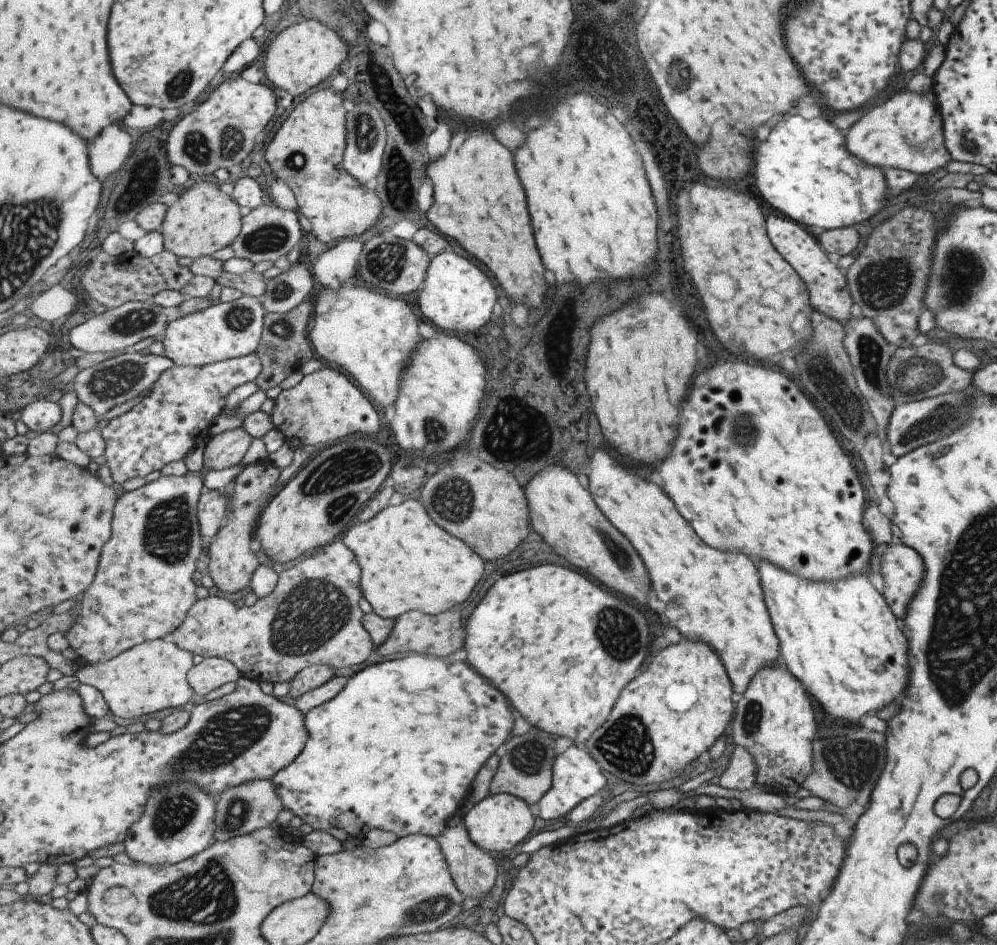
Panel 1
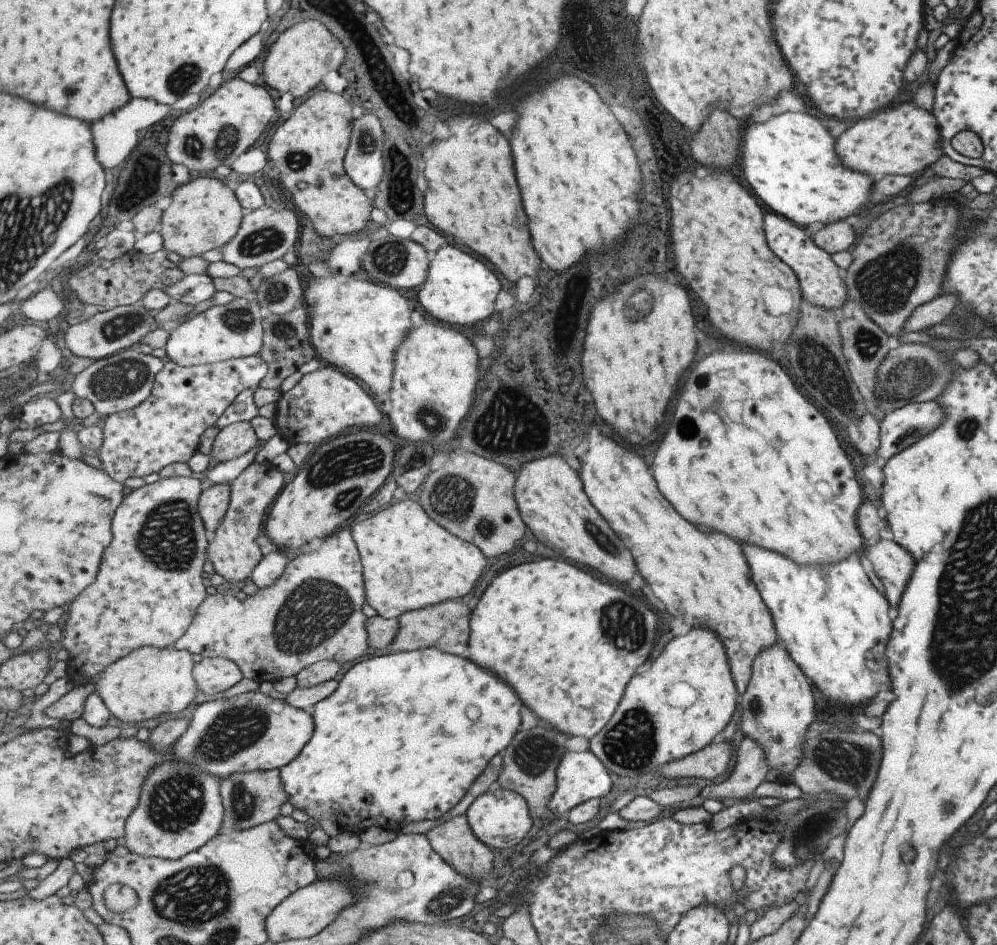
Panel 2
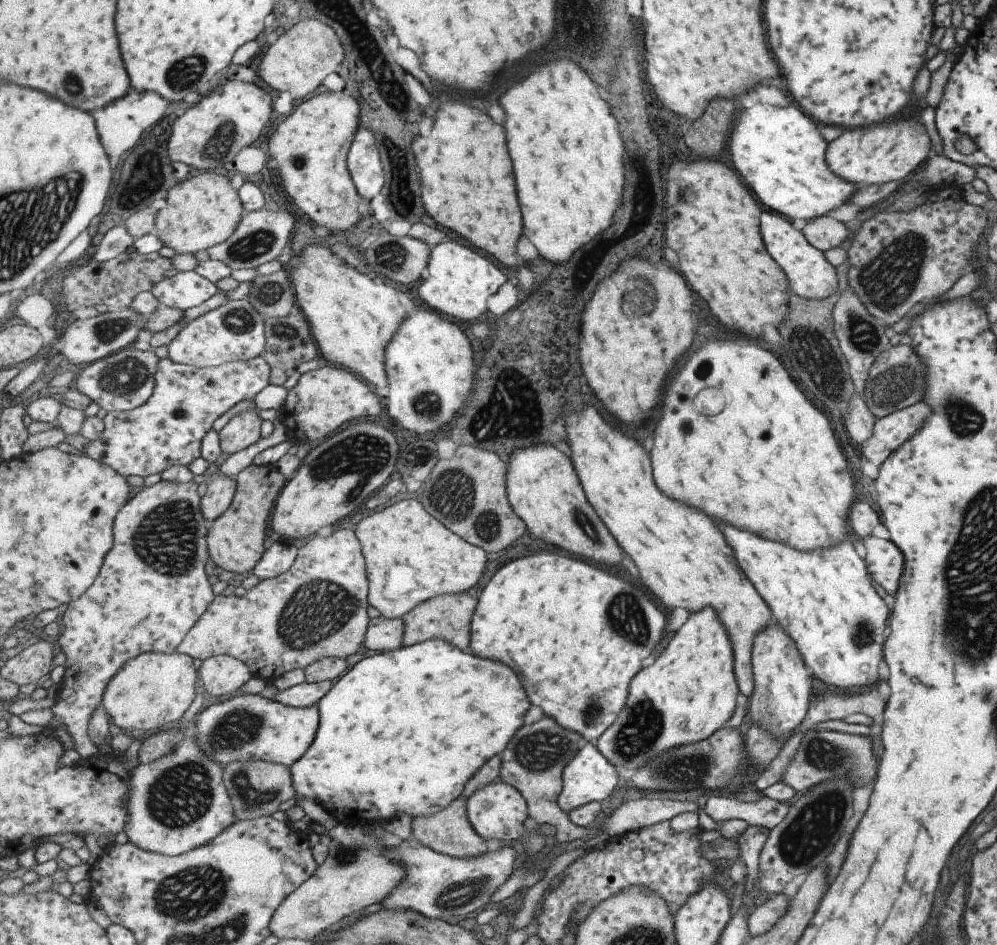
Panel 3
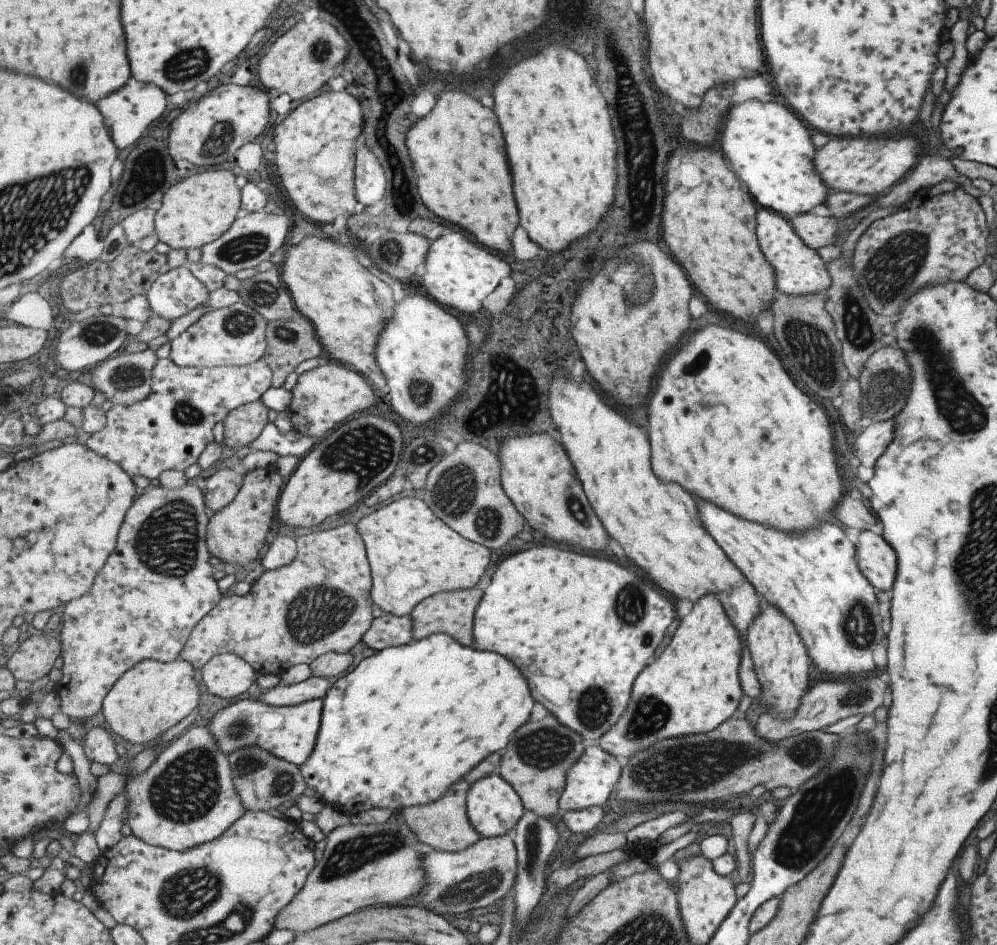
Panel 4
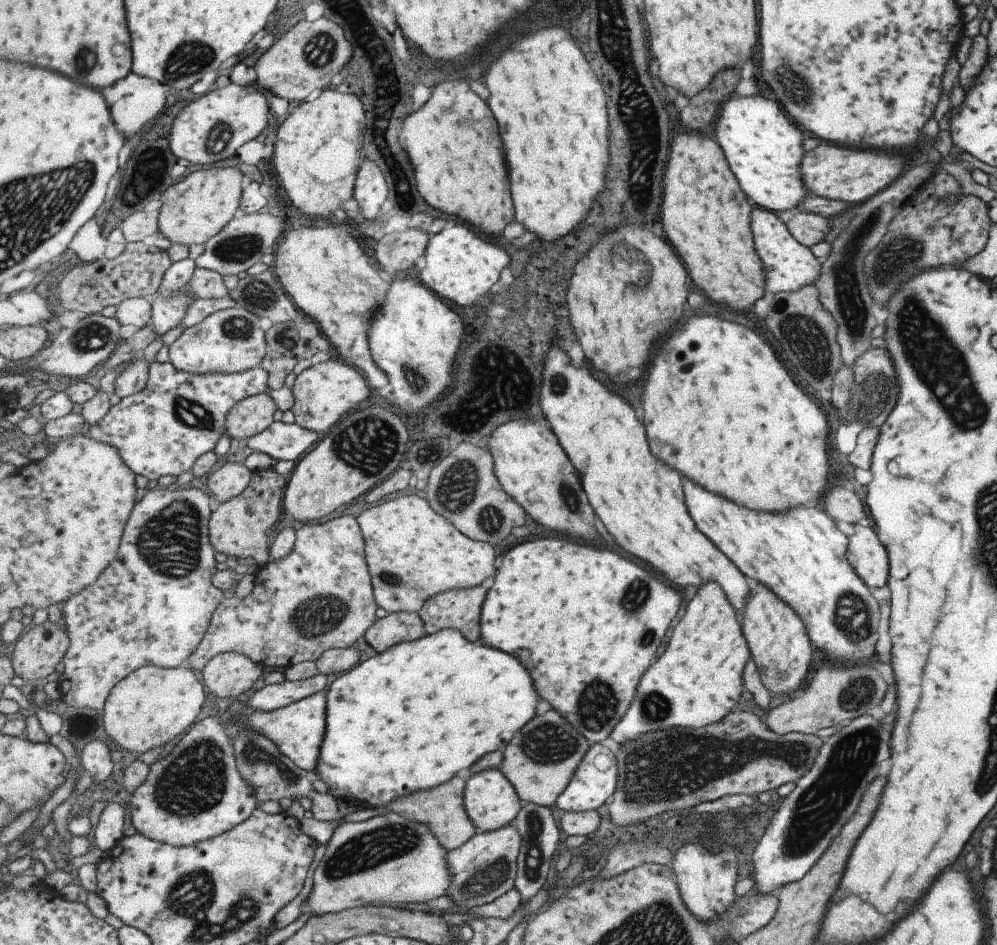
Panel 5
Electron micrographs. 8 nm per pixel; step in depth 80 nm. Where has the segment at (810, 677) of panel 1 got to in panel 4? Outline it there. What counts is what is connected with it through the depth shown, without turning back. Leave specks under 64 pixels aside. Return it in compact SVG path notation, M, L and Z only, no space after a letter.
M696 497L694 500L697 502L698 515L700 516L701 522L704 524L704 527L708 529L708 533L713 537L713 540L716 541L723 551L732 559L732 563L744 573L744 577L749 581L749 584L753 585L753 588L762 600L769 605L773 605L787 620L792 622L795 632L800 636L801 642L804 644L809 660L811 660L813 666L815 666L819 672L830 674L836 678L871 676L871 674L874 674L876 667L871 659L871 654L873 654L873 648L875 648L884 637L883 631L880 629L879 605L875 597L876 594L874 594L871 589L872 584L869 584L869 581L858 569L855 558L855 544L852 538L847 537L835 521L822 521L817 529L808 529L807 531L800 531L799 533L784 533L776 529L768 529L763 525L746 521L743 517L737 517L735 514L730 513L728 510L721 509L720 506L714 505L712 502L703 501Z

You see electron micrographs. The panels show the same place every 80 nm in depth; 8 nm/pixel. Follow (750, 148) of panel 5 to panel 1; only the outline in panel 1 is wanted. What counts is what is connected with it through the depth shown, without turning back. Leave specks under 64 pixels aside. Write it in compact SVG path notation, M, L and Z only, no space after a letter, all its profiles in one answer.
M787 113L787 116L783 116L783 118L776 123L774 128L767 134L767 138L765 138L761 144L758 144L755 140L753 142L755 144L755 146L753 146L754 170L751 172L751 178L755 179L755 188L757 188L759 196L761 196L771 208L775 208L777 212L781 212L783 216L787 216L787 218L790 218L793 222L796 222L807 230L810 226L813 226L813 228L823 228L825 231L849 227L850 224L857 224L857 222L863 222L863 220L868 220L871 216L875 216L877 212L883 210L885 202L889 201L889 198L886 198L885 195L886 182L882 170L879 167L862 163L853 153L850 153L845 148L844 131L838 130L829 120L823 120L823 118L805 120L799 115Z

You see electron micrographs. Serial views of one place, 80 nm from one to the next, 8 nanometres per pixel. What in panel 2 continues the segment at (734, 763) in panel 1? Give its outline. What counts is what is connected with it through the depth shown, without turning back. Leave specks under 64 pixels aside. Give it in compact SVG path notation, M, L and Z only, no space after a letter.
M743 737L737 746L736 765L720 784L702 787L699 793L705 799L714 797L745 798L761 782L764 782L768 766L761 747L747 737Z

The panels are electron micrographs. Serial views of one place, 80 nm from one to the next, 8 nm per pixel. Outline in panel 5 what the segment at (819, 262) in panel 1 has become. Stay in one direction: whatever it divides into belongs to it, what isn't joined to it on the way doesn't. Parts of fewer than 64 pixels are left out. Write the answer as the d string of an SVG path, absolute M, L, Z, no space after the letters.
M754 208L750 212L750 229L754 249L764 268L764 290L772 293L790 293L815 283L820 278L820 264L809 247L799 244L789 234L786 224L773 211Z

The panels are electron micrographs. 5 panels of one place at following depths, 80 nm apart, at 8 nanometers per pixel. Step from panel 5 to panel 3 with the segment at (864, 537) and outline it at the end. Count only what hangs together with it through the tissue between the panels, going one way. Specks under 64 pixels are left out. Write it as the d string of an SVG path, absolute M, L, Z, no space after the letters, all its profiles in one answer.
M873 535L861 541L859 550L871 578L887 594L894 596L904 571L901 551L889 539L880 539Z

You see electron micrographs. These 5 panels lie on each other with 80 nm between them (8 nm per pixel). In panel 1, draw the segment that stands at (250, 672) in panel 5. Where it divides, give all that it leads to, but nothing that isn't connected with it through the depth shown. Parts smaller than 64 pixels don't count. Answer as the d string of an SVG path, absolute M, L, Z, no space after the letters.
M209 657L203 658L188 672L188 681L200 698L227 682L237 683L241 676L242 672L232 661L223 657Z

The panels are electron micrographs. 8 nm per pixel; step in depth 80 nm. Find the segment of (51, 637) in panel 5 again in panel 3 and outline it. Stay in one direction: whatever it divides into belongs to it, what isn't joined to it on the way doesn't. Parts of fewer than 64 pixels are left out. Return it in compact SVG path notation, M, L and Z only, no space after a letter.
M43 639L39 640L6 659L1 667L1 678L13 681L19 686L25 684L37 686L37 682L53 670L53 658L55 658L54 644Z

